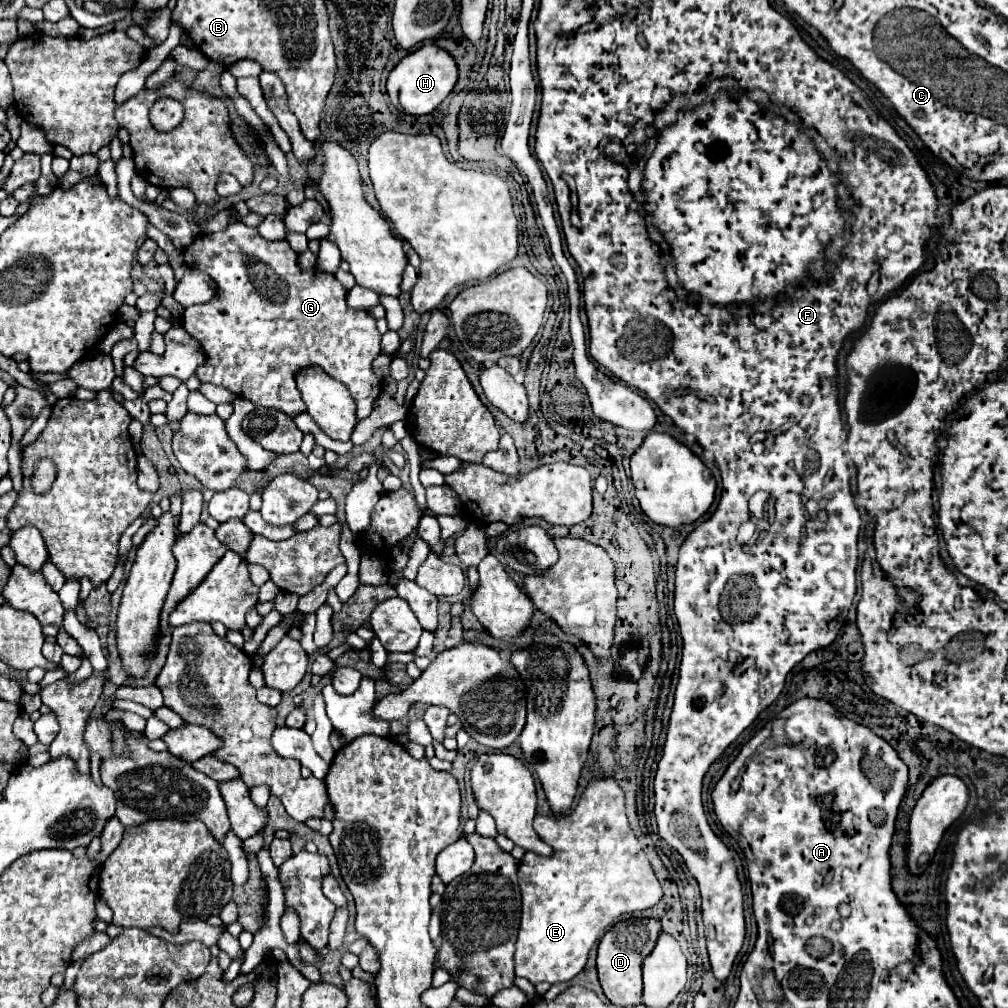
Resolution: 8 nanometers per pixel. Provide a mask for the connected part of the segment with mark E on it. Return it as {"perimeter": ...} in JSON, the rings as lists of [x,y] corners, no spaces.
{"perimeter":[[[611,778],[593,780],[575,810],[565,816],[537,816],[535,832],[553,848],[549,858],[525,854],[519,862],[519,888],[523,898],[523,916],[517,937],[515,974],[533,984],[561,984],[577,976],[585,964],[593,944],[613,926],[615,918],[627,912],[655,906],[663,892],[655,872],[641,850],[625,816],[625,800],[621,788]]]}

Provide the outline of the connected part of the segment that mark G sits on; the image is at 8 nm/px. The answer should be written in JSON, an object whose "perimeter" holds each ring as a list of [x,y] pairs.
{"perimeter":[[[235,218],[221,232],[197,236],[183,250],[183,258],[189,268],[207,272],[217,282],[217,296],[207,304],[185,308],[181,318],[185,330],[201,344],[207,356],[205,364],[195,372],[199,380],[223,386],[233,394],[251,400],[255,406],[277,408],[295,416],[305,410],[295,386],[295,372],[303,366],[321,366],[331,378],[349,388],[359,420],[371,414],[373,402],[383,390],[381,380],[371,368],[371,362],[381,354],[381,334],[375,328],[375,318],[367,316],[365,310],[353,310],[347,306],[347,290],[333,274],[319,268],[301,272],[297,268],[297,252],[287,240],[269,242],[261,238],[255,228],[249,228]]]}

